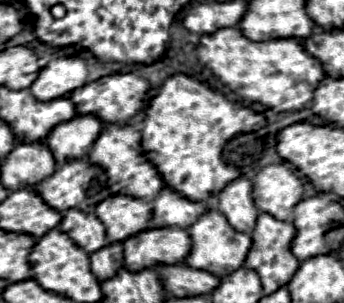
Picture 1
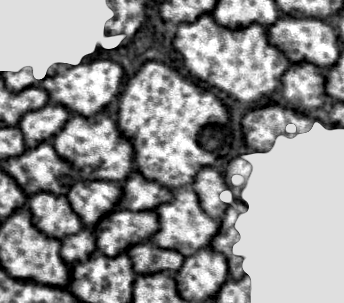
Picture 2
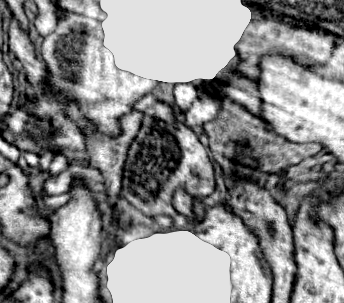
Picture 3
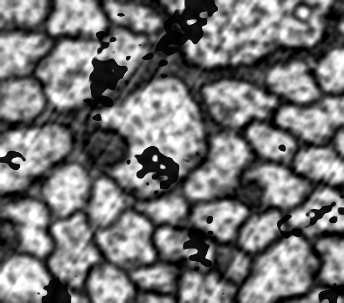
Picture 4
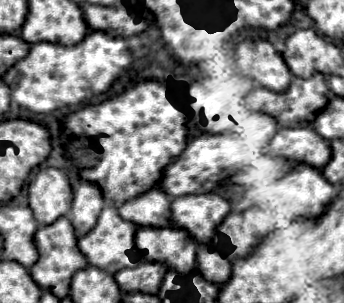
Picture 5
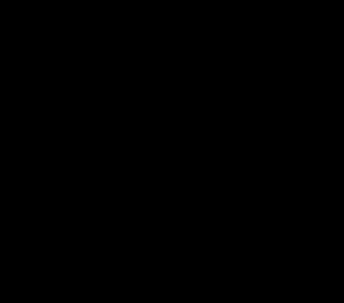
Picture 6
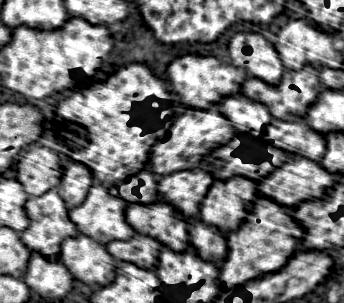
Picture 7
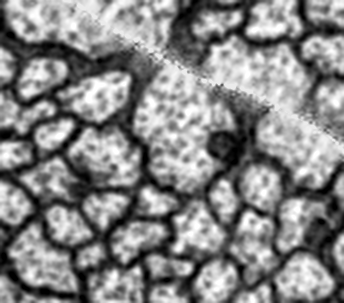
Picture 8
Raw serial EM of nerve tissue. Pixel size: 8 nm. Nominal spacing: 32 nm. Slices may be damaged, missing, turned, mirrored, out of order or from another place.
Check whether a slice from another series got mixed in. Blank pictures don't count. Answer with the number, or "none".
3

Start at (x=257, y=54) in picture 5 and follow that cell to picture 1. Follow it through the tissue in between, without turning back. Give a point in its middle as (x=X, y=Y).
(x=58, y=77)

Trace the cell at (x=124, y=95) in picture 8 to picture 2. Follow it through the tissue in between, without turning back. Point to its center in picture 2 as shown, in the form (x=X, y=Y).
(x=84, y=90)

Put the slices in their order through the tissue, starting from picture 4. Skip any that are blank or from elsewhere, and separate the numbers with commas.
4, 1, 5, 7, 2, 8

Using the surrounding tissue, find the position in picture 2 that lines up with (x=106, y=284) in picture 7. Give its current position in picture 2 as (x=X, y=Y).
(x=186, y=298)

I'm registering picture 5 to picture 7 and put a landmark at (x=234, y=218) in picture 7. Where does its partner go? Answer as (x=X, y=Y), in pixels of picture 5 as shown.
(x=246, y=250)

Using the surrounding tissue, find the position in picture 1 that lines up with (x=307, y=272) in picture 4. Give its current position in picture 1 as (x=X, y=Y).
(x=42, y=267)

